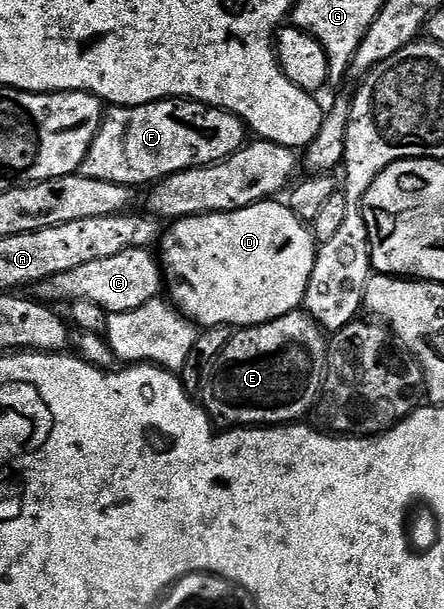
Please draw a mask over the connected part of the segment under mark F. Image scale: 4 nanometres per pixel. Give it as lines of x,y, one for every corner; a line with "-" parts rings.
168,99
134,107
111,107
106,110
97,135
85,155
81,172
89,179
105,179
109,183
147,187
174,173
195,169
198,165
216,165
218,161
232,157
248,141
249,130
241,118
226,113
224,109
203,105
200,101

